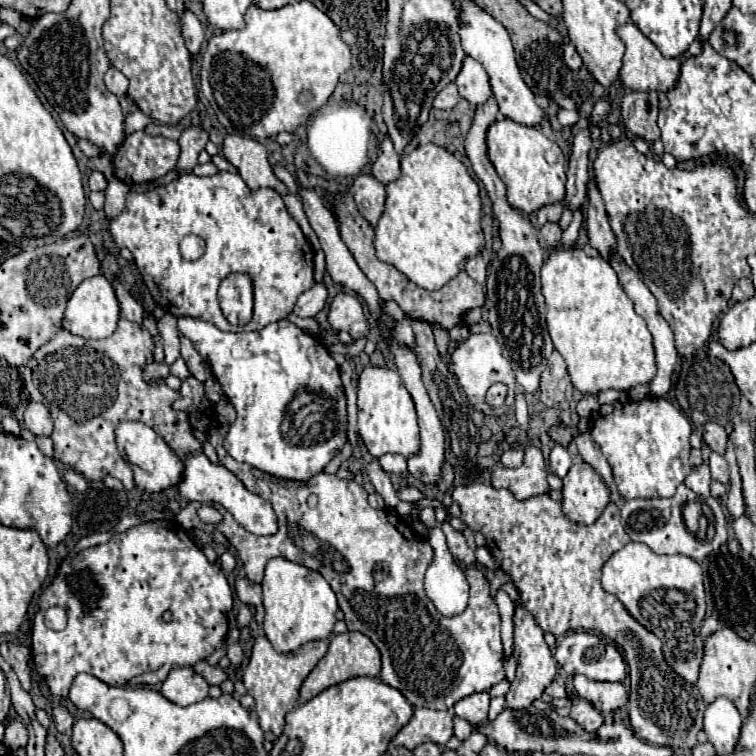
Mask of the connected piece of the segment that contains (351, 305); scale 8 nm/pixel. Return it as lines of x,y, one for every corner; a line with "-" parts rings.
345,292
333,298
329,310
329,322
337,332
347,331
354,340
366,336
369,332
368,320
359,298

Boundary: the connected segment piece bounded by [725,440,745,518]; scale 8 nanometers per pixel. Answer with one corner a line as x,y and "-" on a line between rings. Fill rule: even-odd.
731,440
727,442
725,460
729,462
729,472
731,472
729,494
727,494
727,510
729,510
731,518
739,518
745,512
745,504
743,504
743,494
741,494
741,476
739,476
739,468
737,468
737,460
735,460

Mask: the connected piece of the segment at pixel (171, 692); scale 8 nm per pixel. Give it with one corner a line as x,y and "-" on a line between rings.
193,666
173,668
161,686
161,694
179,706
189,706
207,698
207,692
209,684
203,676
193,672

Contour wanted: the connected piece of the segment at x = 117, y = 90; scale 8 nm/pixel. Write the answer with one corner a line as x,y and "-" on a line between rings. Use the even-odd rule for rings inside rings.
109,68
105,72
105,86
115,94
115,96
125,96
127,92
127,86
129,86
129,80
115,68

